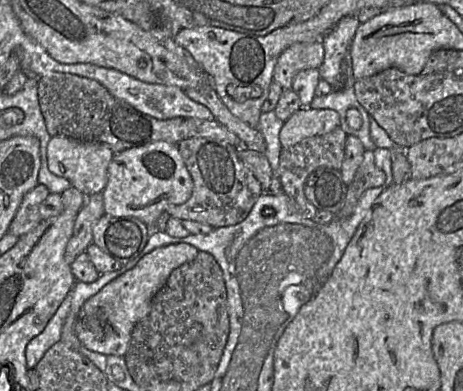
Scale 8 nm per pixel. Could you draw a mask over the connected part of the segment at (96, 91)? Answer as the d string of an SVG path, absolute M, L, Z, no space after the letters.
M68 73L38 77L38 99L48 133L79 141L108 145L114 152L140 147L157 141L177 144L191 138L187 135L186 118L160 120L137 111L115 98L96 80Z

